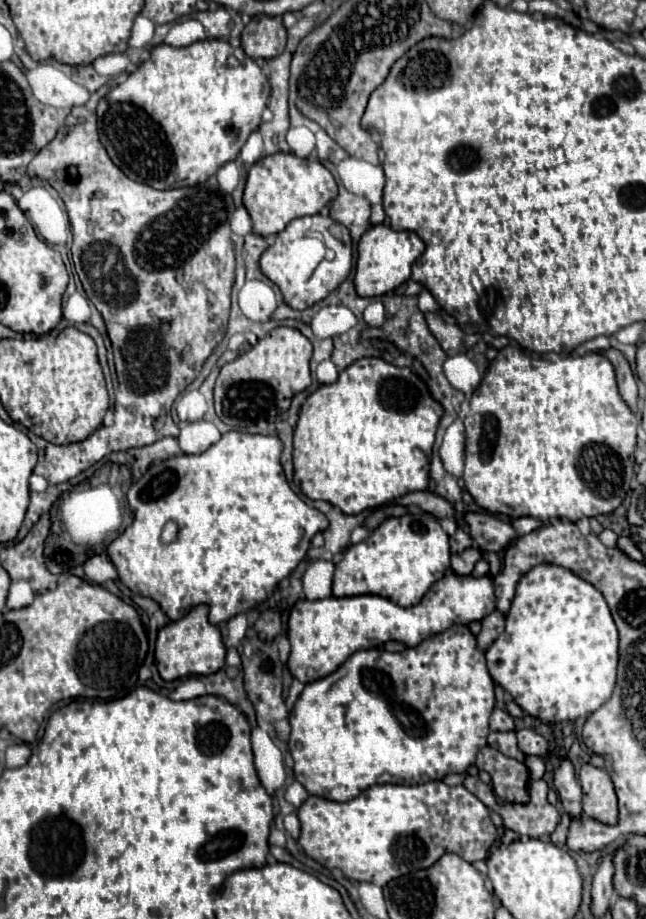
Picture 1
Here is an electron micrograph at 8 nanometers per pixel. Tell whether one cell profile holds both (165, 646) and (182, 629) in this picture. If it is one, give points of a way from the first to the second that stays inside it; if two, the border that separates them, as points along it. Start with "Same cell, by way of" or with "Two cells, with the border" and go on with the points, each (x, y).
Same cell, by way of (172, 644)

